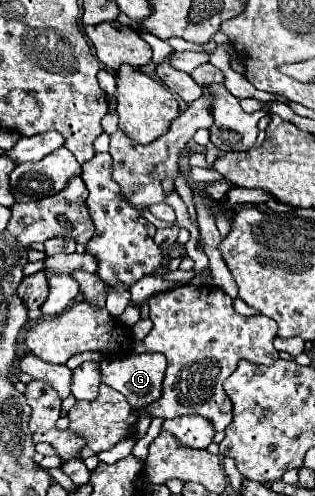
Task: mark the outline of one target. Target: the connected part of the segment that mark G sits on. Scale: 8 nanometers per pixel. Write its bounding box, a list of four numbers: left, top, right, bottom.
[101,352,167,438]

